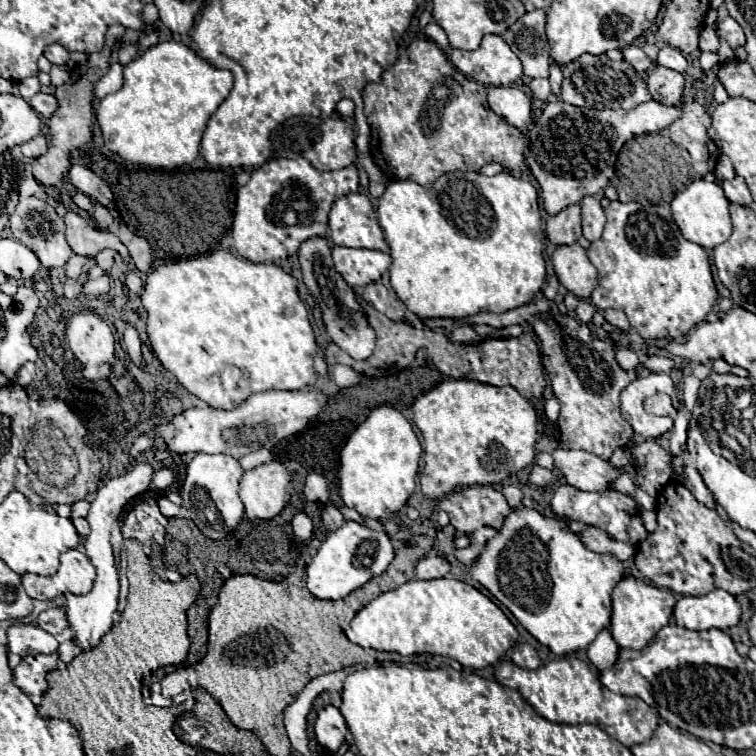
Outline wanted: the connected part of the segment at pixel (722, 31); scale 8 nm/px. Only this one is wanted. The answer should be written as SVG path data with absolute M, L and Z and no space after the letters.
M726 17L726 19L718 21L716 31L718 31L720 37L724 37L730 43L732 49L744 45L744 31L742 31L742 27L732 17Z

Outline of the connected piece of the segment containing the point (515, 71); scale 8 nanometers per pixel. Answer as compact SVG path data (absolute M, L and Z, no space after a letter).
M484 35L476 51L450 51L452 63L482 85L512 85L522 77L522 63L500 35Z

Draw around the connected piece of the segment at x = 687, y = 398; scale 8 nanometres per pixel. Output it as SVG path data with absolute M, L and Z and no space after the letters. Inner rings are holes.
M690 375L690 377L684 379L682 397L684 397L684 403L686 403L686 407L688 407L690 411L692 411L694 403L696 403L696 399L698 399L698 387L700 387L700 381L698 381L694 375Z

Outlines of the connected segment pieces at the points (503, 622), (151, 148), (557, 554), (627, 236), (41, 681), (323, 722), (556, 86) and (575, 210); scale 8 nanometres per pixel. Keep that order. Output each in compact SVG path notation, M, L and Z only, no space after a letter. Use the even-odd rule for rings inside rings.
M446 577L430 581L412 579L392 591L382 593L380 597L370 601L362 611L356 613L356 617L350 621L350 627L351 629L346 630L346 635L360 647L370 647L376 651L396 651L400 655L414 655L414 653L444 655L456 659L462 667L468 669L484 669L496 663L518 641L516 627L492 599L488 599L484 593L480 593L476 587L464 581Z
M166 41L130 61L124 79L124 87L106 95L96 109L106 147L136 165L174 169L198 157L210 113L228 97L234 75L228 69L210 65L186 43Z
M514 509L494 539L486 543L480 559L470 567L472 577L482 583L500 603L504 603L518 623L534 635L554 655L566 655L586 649L596 635L610 625L612 589L622 579L622 563L612 555L600 555L586 549L580 537L566 529L566 519L548 519L534 509Z
M612 201L606 209L606 229L598 241L592 241L586 249L588 259L600 273L598 287L592 293L592 303L598 309L622 309L632 329L644 339L678 339L688 333L694 325L702 323L712 311L718 291L712 279L708 253L682 237L680 229L672 219L670 205L642 205L638 201L620 203Z
M56 653L52 655L28 655L14 669L14 685L20 687L28 697L44 695L46 673L56 669Z
M334 705L324 707L318 713L318 721L316 721L316 739L318 743L328 749L330 753L334 753L346 739L346 723L340 715L340 711Z
M550 61L550 77L548 77L550 85L552 85L552 91L556 95L560 95L560 83L562 83L562 71L560 71L560 65L556 61Z
M570 205L546 219L546 237L552 245L574 245L582 237L580 205Z

